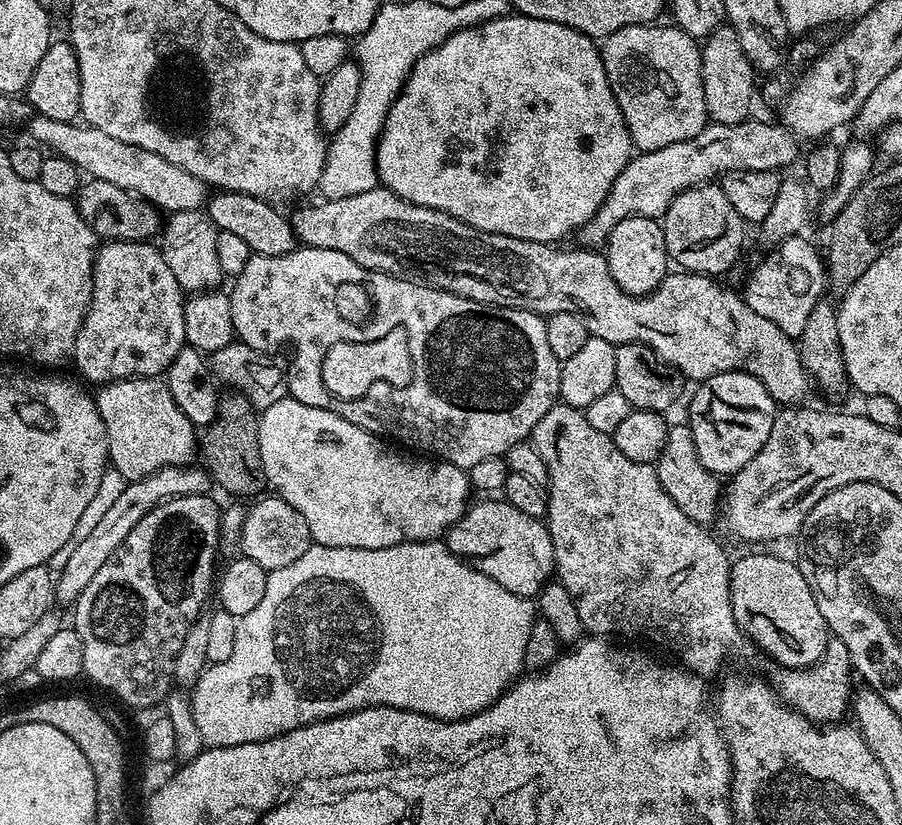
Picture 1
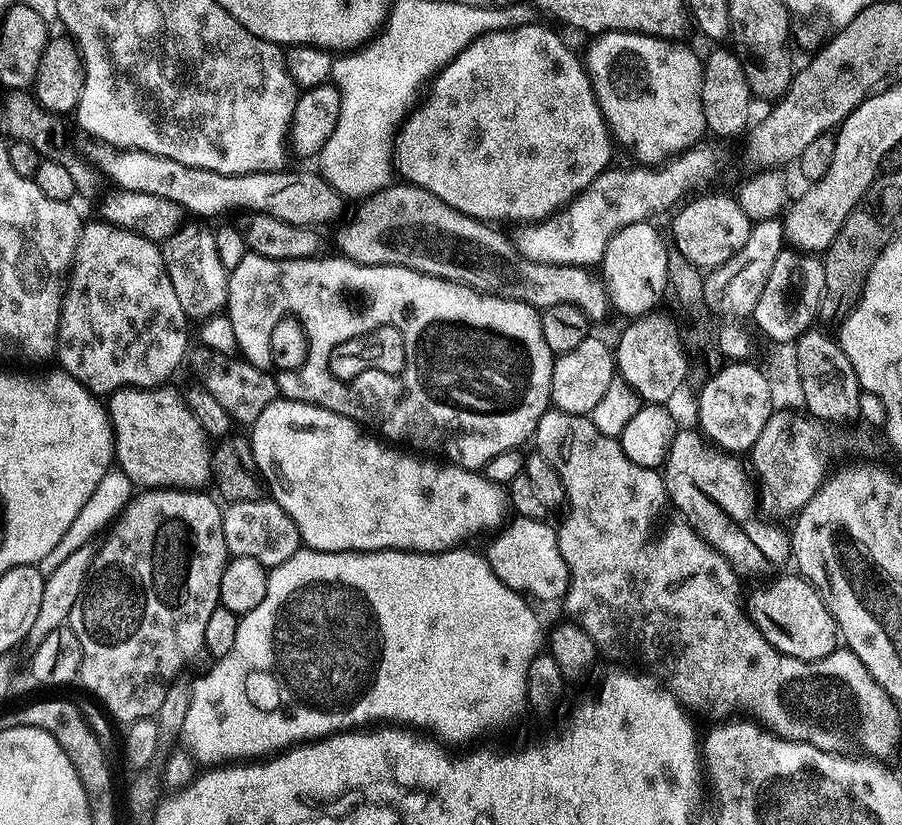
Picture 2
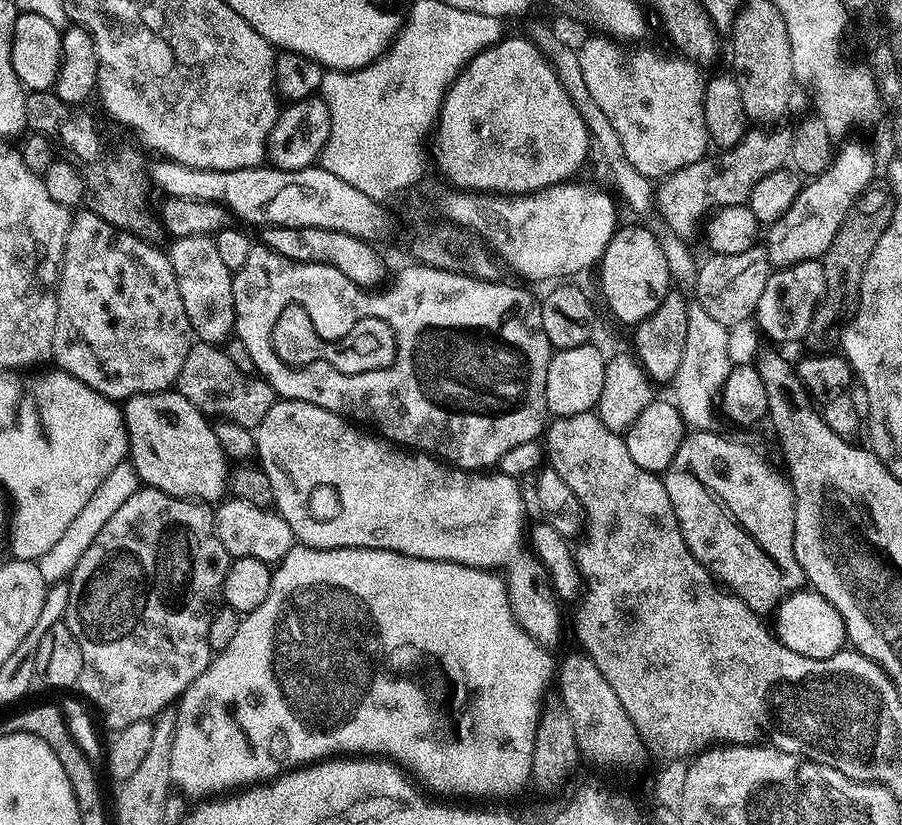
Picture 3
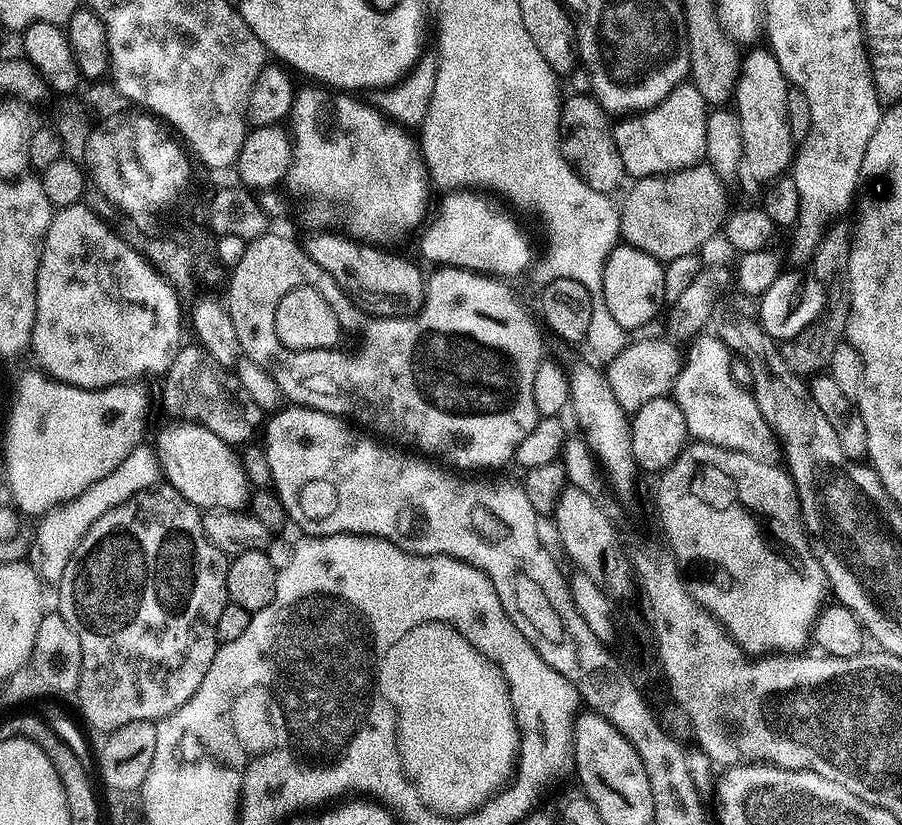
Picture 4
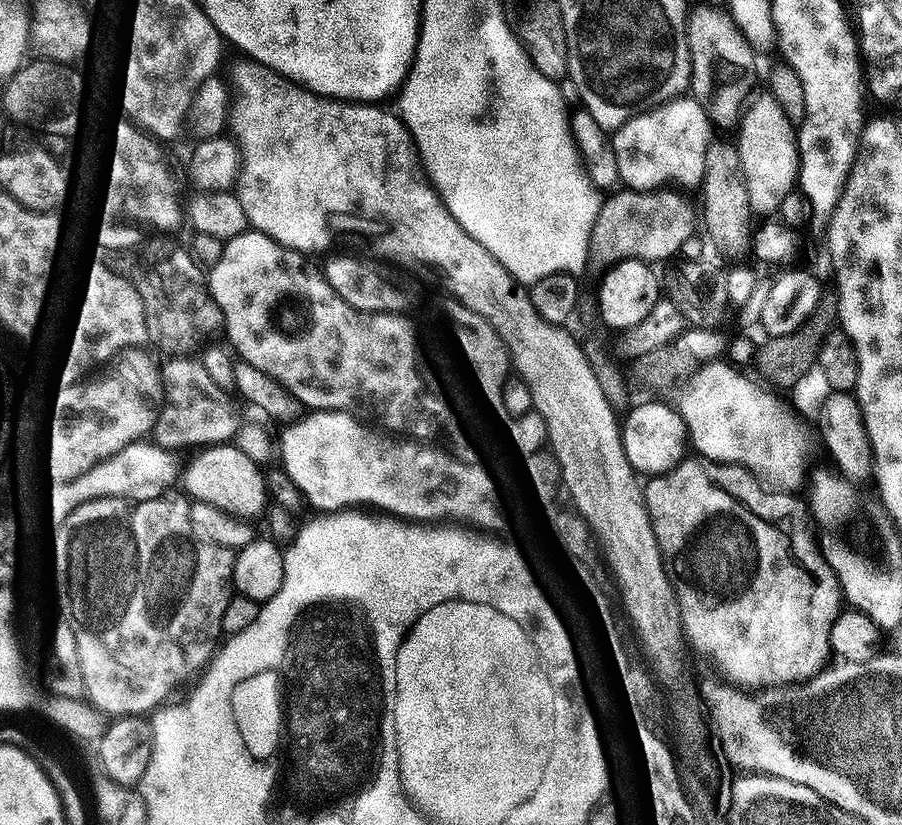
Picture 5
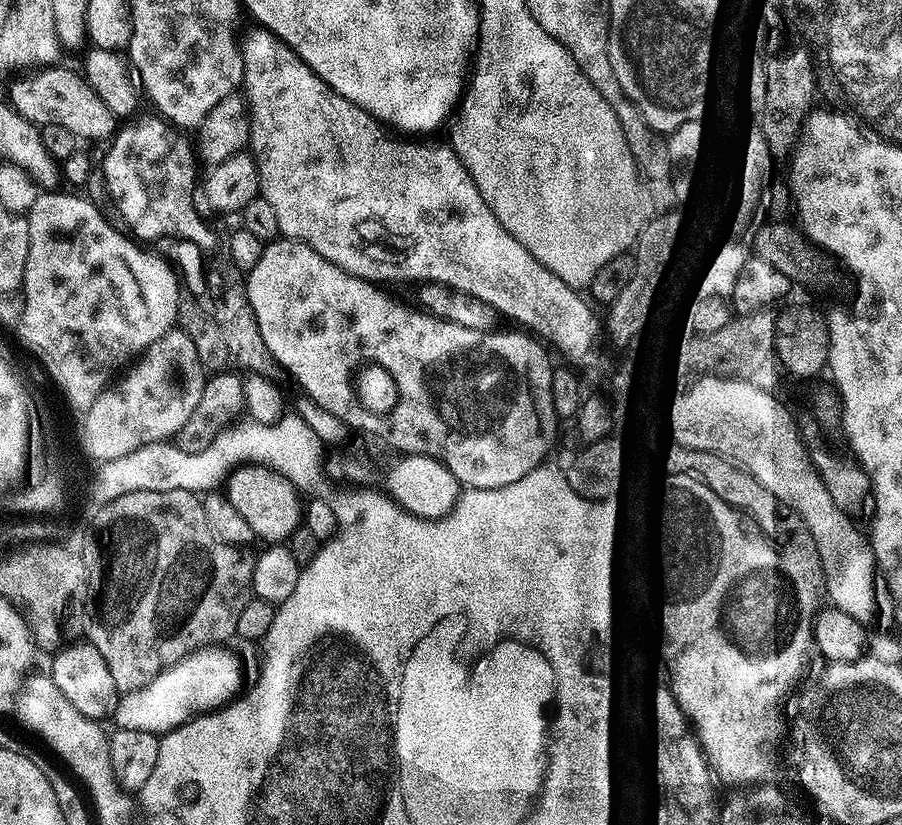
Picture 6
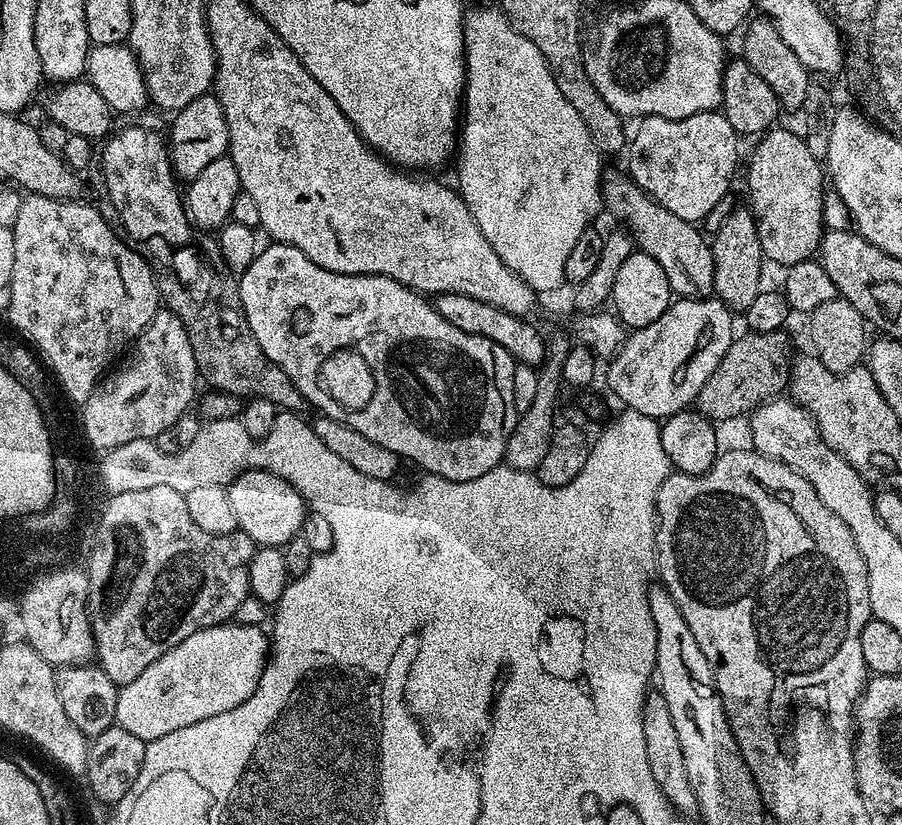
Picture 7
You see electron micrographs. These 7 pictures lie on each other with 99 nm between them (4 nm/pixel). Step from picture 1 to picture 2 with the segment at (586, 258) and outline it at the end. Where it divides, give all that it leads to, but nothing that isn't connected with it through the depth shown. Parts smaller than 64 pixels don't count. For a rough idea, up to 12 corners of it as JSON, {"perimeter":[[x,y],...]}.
{"perimeter":[[416,184],[359,201],[336,236],[355,264],[397,264],[596,322],[586,268],[536,264],[491,223]]}

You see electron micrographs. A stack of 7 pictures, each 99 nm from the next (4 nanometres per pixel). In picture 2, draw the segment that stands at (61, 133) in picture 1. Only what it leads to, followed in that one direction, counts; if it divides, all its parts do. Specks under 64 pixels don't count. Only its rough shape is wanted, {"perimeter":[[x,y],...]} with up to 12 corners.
{"perimeter":[[89,145],[117,189],[198,218],[261,212],[321,226],[345,197],[315,171],[218,174]]}

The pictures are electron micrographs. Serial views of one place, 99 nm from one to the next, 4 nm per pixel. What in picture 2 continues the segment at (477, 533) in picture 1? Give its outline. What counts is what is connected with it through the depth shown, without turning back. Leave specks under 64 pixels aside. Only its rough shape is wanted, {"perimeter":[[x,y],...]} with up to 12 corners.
{"perimeter":[[521,516],[489,539],[494,574],[533,601],[563,598],[557,529]]}

